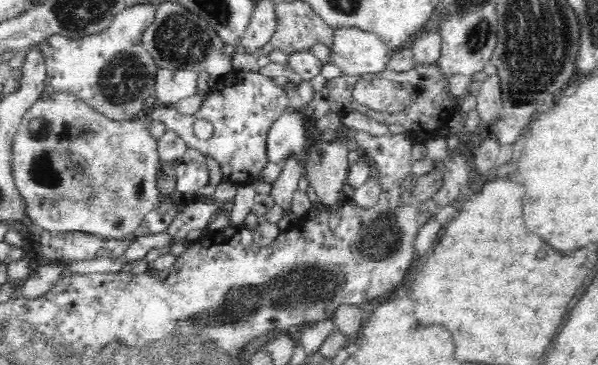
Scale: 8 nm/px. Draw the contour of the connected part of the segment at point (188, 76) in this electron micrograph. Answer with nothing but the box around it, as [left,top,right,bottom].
[153,69,198,105]

